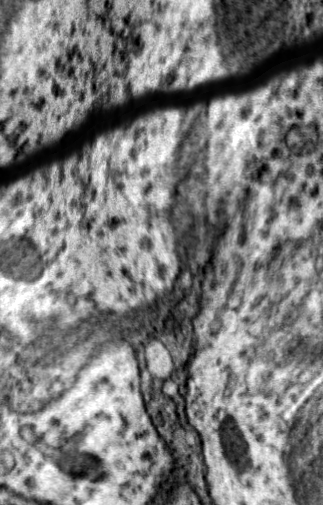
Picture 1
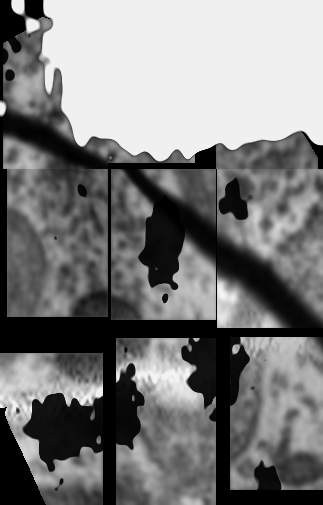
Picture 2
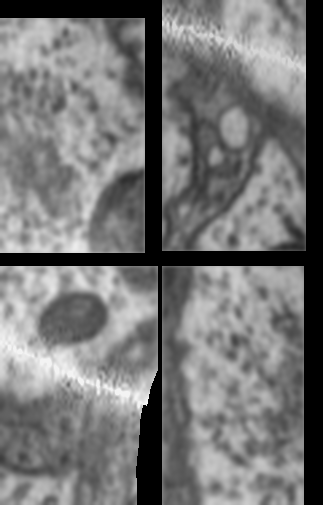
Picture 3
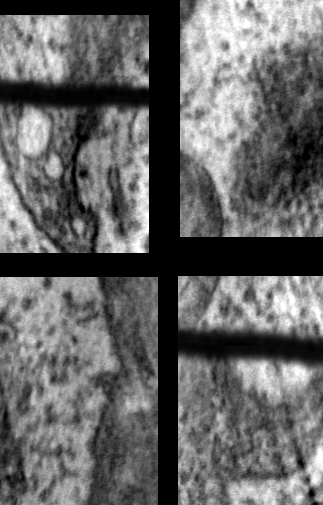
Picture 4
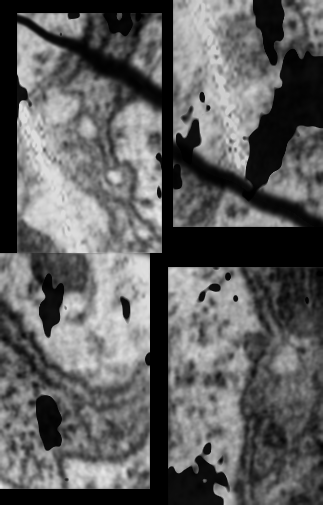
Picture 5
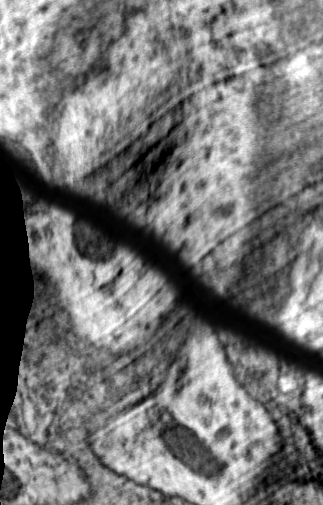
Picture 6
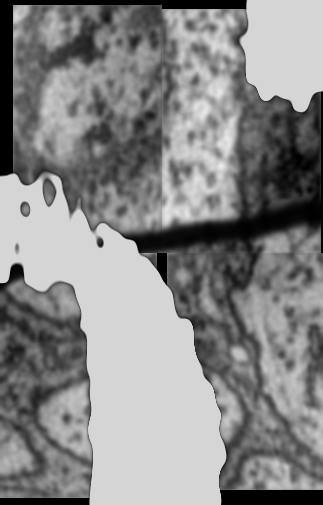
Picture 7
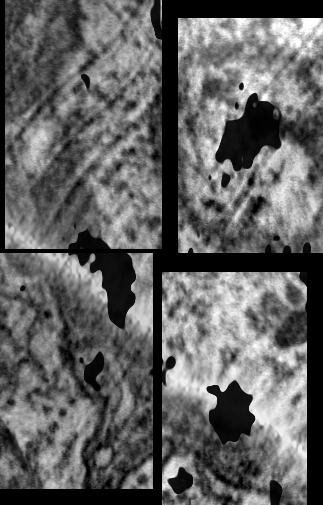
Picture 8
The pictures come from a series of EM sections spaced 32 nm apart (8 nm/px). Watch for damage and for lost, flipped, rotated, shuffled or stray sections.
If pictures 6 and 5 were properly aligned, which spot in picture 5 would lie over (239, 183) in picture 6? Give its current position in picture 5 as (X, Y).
(234, 494)

